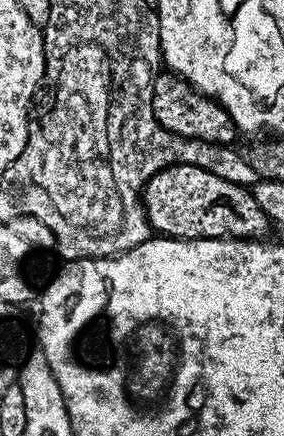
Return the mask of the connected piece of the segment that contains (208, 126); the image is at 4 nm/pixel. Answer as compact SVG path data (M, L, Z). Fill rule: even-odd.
M157 72L153 76L151 108L158 124L176 138L203 140L213 146L233 146L236 138L239 138L239 131L227 108L206 94L200 94L186 78L172 72L164 73Z

